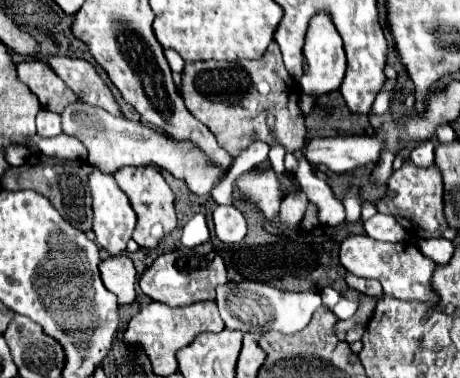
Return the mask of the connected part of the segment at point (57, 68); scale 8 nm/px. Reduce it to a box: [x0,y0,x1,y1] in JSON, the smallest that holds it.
[46,56,122,116]

